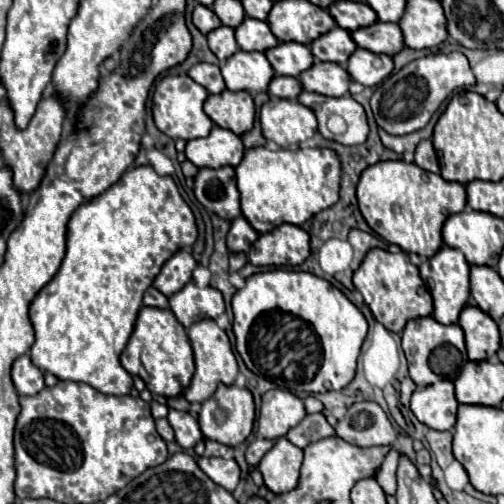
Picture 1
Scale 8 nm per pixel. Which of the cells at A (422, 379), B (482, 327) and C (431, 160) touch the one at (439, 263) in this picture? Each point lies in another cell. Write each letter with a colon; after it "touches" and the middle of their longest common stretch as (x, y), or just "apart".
A: touches (442, 322)
B: touches (461, 311)
C: apart

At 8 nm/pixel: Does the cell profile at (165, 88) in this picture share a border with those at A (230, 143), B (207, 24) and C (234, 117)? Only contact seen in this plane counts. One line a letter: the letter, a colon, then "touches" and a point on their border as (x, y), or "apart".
A: touches (201, 137)
B: apart
C: touches (205, 111)

